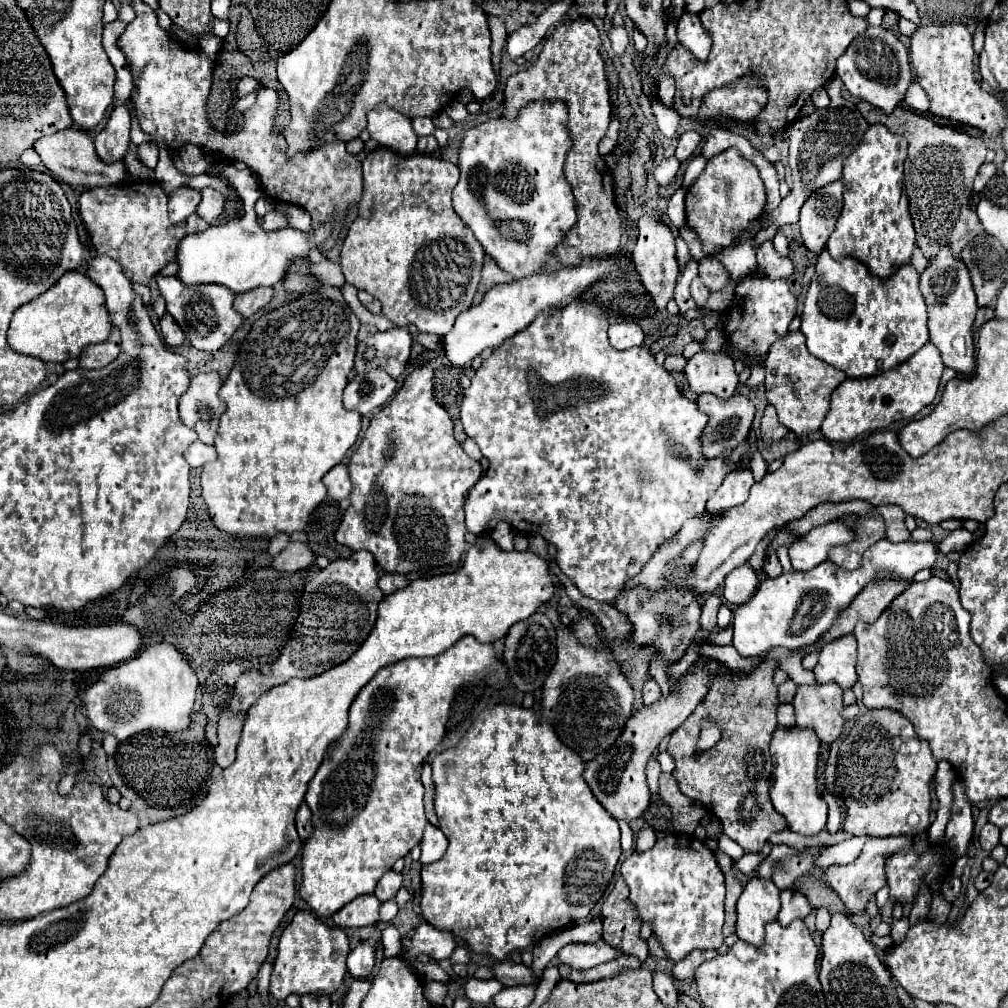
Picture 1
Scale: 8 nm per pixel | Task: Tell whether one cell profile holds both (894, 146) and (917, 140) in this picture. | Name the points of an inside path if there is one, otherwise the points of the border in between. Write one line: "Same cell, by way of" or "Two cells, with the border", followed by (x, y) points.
Two cells, with the border (869, 125), (881, 123), (892, 133), (902, 134), (907, 139), (908, 148), (907, 159), (904, 163), (904, 185), (906, 186), (909, 199)

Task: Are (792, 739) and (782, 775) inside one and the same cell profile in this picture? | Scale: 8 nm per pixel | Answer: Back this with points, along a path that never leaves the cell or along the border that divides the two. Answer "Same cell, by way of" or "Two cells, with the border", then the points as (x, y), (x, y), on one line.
Same cell, by way of (790, 778)

